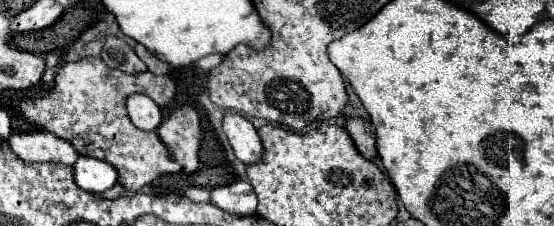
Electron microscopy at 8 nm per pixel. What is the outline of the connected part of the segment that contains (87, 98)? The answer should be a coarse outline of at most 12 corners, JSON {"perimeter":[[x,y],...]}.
{"perimeter":[[104,60],[64,64],[22,114],[110,162],[130,192],[178,172],[126,96],[158,106],[174,74],[124,74]]}

